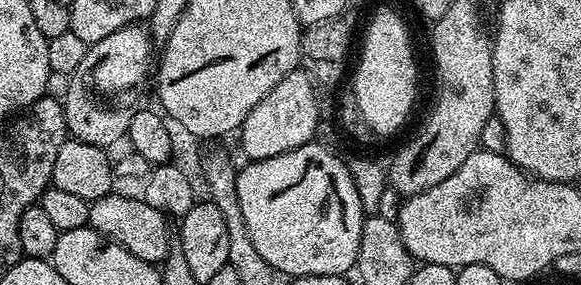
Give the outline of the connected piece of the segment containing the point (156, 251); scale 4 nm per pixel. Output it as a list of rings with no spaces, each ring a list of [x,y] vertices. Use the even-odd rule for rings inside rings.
[[[118,191],[106,193],[101,199],[90,202],[88,207],[90,228],[125,247],[129,255],[137,255],[137,259],[145,259],[145,263],[154,266],[166,261],[167,253],[173,248],[173,233],[167,230],[166,221],[165,214],[157,207],[151,207],[138,196],[126,197]]]

